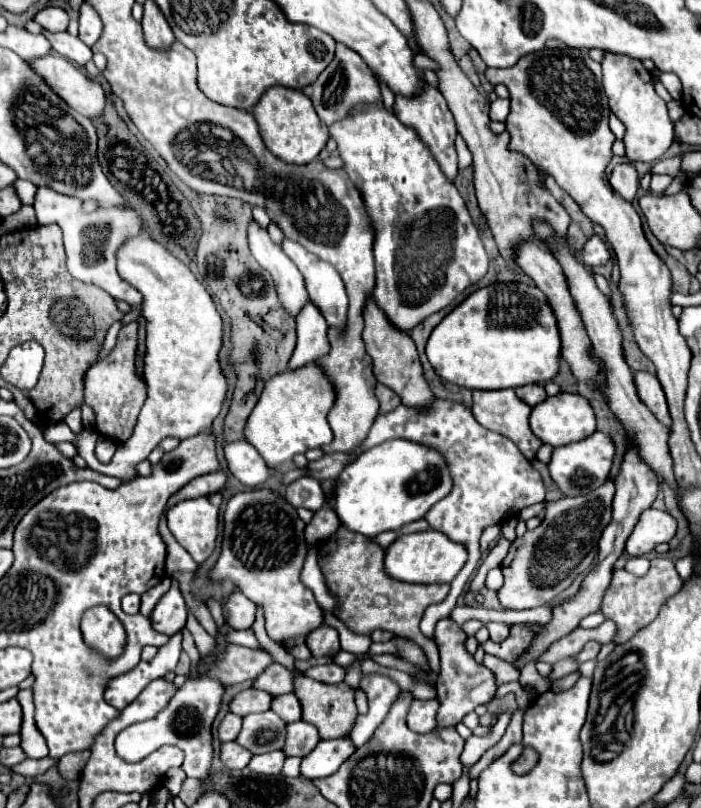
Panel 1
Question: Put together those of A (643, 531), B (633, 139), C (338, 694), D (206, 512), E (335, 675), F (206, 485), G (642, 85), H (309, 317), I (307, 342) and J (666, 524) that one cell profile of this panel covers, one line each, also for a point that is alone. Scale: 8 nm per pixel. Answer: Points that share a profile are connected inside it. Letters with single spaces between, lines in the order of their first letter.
A J
B G
C
D
E
F
H I

